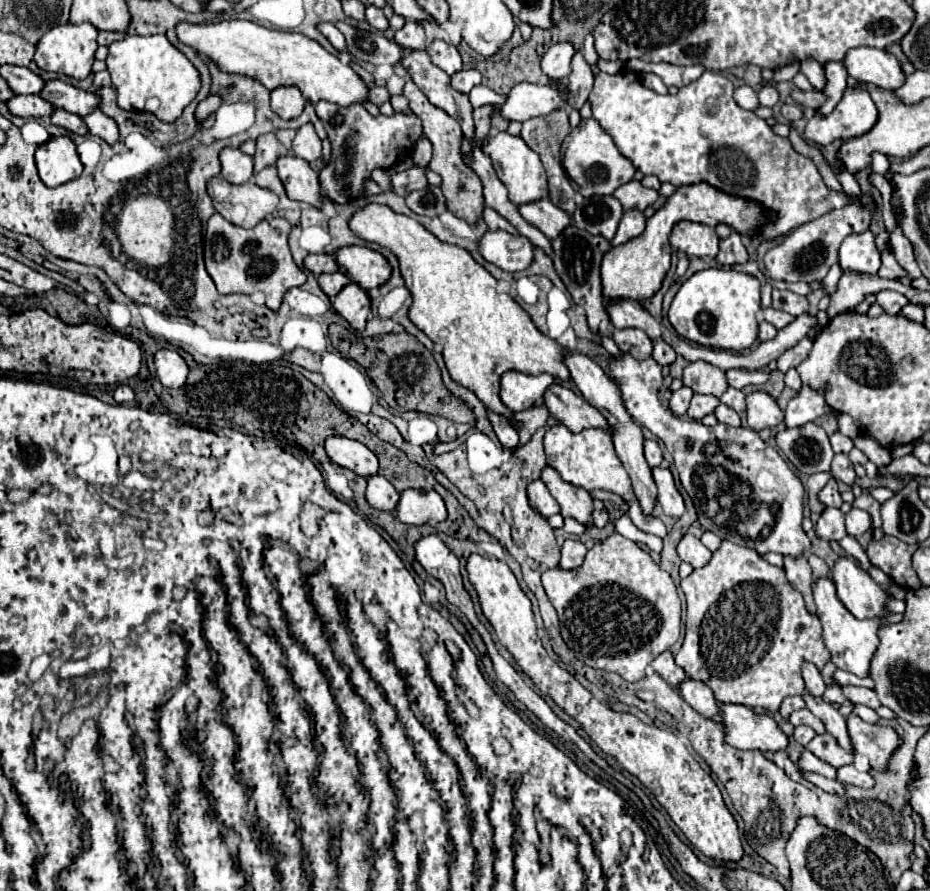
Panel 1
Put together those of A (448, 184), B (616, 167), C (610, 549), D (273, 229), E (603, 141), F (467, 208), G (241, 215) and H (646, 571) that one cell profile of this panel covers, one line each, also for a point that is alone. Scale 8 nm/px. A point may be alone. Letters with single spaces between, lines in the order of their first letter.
A F
B E
C H
D
G

